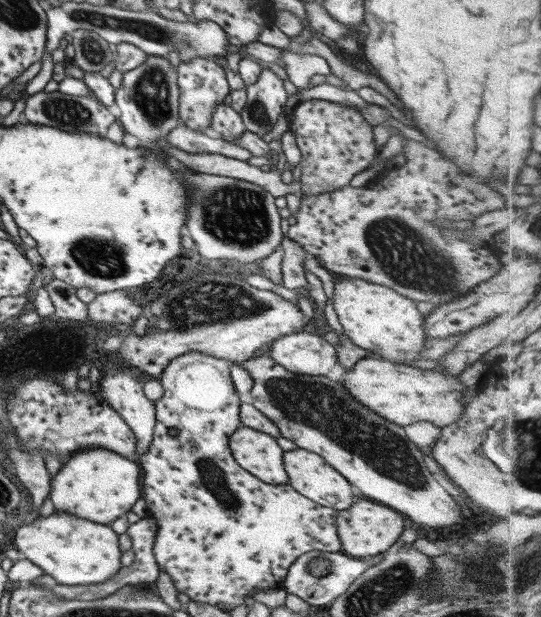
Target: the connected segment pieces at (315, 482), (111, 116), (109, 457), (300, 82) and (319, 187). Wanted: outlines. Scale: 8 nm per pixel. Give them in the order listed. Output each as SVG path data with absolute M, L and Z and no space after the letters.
M298 448L284 452L284 470L288 473L289 483L300 493L321 505L343 511L355 503L358 495L354 487L337 470L330 467L322 457Z
M39 91L26 98L24 114L30 124L60 128L66 132L85 132L105 137L107 130L117 126L116 112L96 98L70 96L62 91Z
M104 448L74 452L51 481L51 500L56 511L70 513L96 524L111 525L131 510L142 496L141 469L136 459L114 454Z
M284 50L281 60L286 65L285 69L290 77L290 82L300 92L309 87L310 78L315 74L330 75L332 73L326 58L322 58L322 56L306 53L300 55L290 50Z
M306 100L293 108L289 119L289 131L301 150L302 195L319 195L350 185L353 176L369 168L380 149L374 143L373 126L358 111L341 103Z

